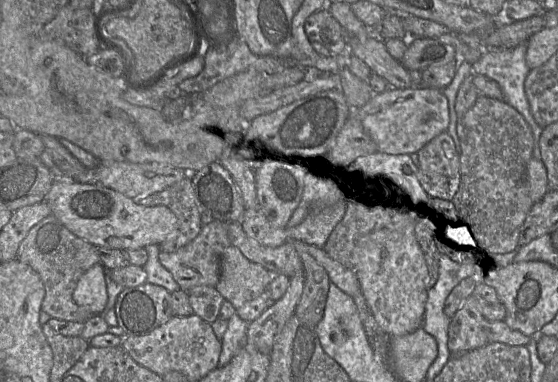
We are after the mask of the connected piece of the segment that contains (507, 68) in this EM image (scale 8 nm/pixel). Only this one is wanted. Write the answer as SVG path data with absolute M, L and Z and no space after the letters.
M458 34L459 39L467 44L470 48L484 50L484 53L480 57L478 61L474 64L469 64L466 61L460 63L455 76L451 83L442 90L442 93L448 100L449 106L449 126L446 132L451 136L453 140L451 140L451 148L455 153L457 152L460 154L460 142L457 136L456 127L457 127L457 120L456 120L456 113L455 113L455 102L458 90L463 83L464 80L467 78L474 77L475 75L483 75L493 81L495 81L500 89L503 92L503 101L506 102L508 105L516 109L521 116L524 118L526 123L528 124L534 140L533 145L533 157L535 159L541 160L541 153L539 147L539 139L542 134L542 128L536 123L533 118L533 115L530 110L530 106L525 95L524 91L524 84L526 77L528 76L530 69L526 63L526 43L521 43L513 48L486 48L485 45L481 44L481 40L476 34Z

